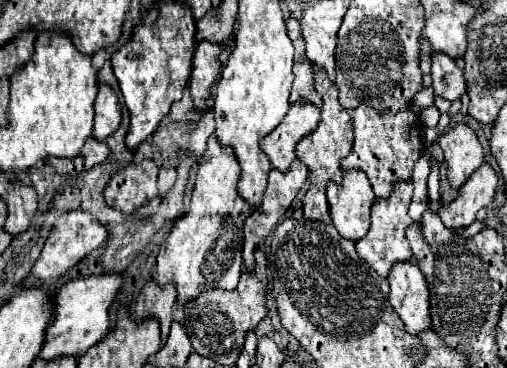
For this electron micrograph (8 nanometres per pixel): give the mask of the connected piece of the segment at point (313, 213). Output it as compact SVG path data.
M316 68L314 78L316 78L316 90L322 98L322 116L320 116L318 128L314 132L310 132L310 136L304 136L302 142L298 142L296 154L298 154L298 160L302 160L310 170L310 174L308 174L310 188L306 190L304 200L302 200L304 216L330 224L332 220L330 220L330 210L328 210L328 202L326 202L326 182L328 180L334 180L334 182L342 180L340 158L344 158L352 148L354 126L352 126L352 116L338 102L336 84L326 76L326 72L322 72L322 68Z

